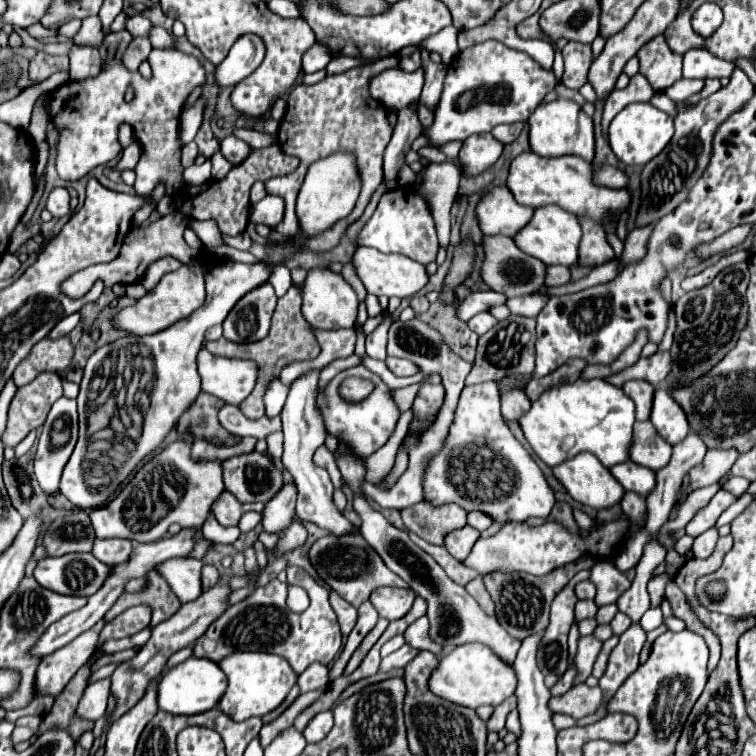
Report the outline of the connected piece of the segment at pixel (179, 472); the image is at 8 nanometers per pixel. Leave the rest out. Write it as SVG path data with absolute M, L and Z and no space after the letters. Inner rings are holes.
M190 437L178 439L176 443L168 445L162 453L158 453L154 459L150 459L132 479L130 483L120 491L120 495L110 501L104 507L98 507L90 513L92 527L96 531L98 539L108 539L108 537L122 537L138 543L152 543L156 539L162 539L168 533L168 527L172 523L180 523L182 527L202 527L204 521L210 515L210 505L212 501L222 493L224 483L222 483L222 471L220 471L220 461L208 461L208 463L194 463L190 459Z

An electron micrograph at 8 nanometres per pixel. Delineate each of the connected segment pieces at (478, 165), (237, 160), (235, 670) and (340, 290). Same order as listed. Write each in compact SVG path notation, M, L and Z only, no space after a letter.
M492 133L472 135L460 149L460 165L466 177L476 177L492 167L502 155L504 145L492 137Z
M228 135L222 139L220 143L220 153L232 163L232 165L240 165L246 157L248 157L248 145L240 139L236 139L234 135Z
M240 651L222 659L220 669L228 677L228 689L220 699L218 707L228 713L234 721L246 721L250 717L262 717L276 709L288 695L288 691L296 685L298 675L280 655L258 653L258 651Z
M314 267L308 271L306 281L302 285L302 315L306 321L316 329L340 329L340 327L354 327L356 313L358 313L358 297L350 283L328 267Z

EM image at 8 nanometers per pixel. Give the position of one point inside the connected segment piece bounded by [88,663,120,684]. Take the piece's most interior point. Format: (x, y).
(105, 671)

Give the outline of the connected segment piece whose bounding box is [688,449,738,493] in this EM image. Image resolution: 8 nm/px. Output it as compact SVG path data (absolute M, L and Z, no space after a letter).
M712 449L712 451L708 451L704 461L690 471L688 493L692 493L698 487L708 487L708 485L716 483L724 473L730 471L736 457L738 457L736 449Z

